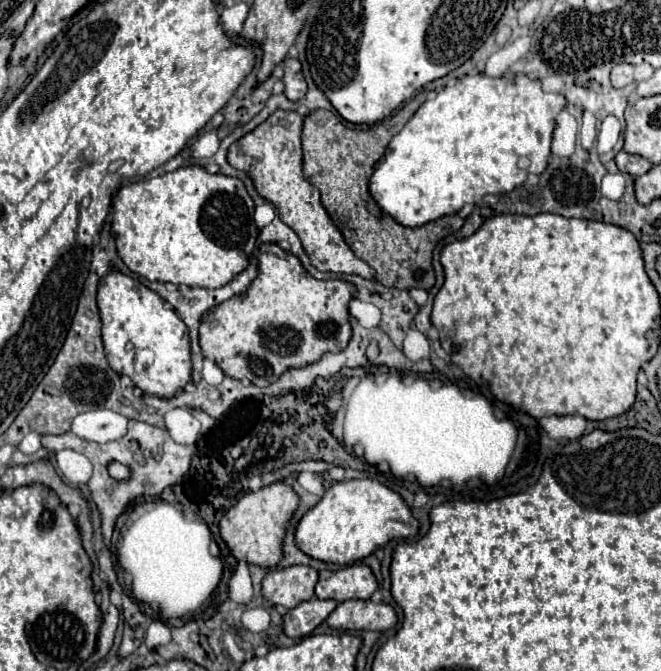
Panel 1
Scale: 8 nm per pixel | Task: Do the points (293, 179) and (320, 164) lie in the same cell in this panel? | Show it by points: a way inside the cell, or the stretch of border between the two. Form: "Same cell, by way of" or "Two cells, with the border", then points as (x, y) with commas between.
Two cells, with the border (304, 117), (301, 137), (303, 173), (308, 178), (309, 183), (320, 191), (323, 207), (325, 207), (329, 217), (333, 220)

